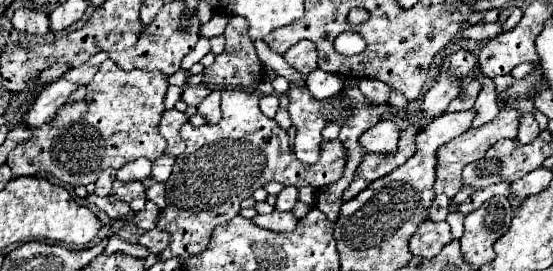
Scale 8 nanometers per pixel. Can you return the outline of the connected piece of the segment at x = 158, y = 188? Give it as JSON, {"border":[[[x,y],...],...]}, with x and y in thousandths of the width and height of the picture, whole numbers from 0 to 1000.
{"border":[[[275,657],[257,664],[257,679],[264,686],[264,723],[268,738],[275,738],[286,768],[297,768],[300,753],[300,723],[297,723],[297,672],[282,672]]]}

